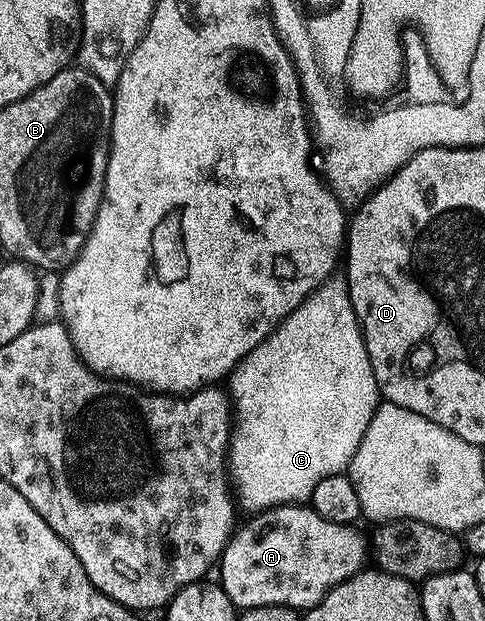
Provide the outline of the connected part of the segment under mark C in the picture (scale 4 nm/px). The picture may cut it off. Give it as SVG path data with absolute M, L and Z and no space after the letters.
M329 275L322 284L316 285L304 301L299 304L292 313L280 321L275 328L272 329L270 335L260 343L257 348L250 350L250 354L245 356L239 365L238 373L248 384L260 384L260 408L256 408L252 412L252 436L256 440L264 440L272 432L272 456L248 456L244 460L244 465L237 474L234 488L238 493L238 504L248 511L248 514L259 514L269 508L279 508L285 504L303 505L305 502L311 501L314 494L314 486L318 486L318 482L322 482L322 478L330 478L331 476L339 476L347 473L348 464L354 458L354 454L358 450L358 446L362 442L362 434L366 434L366 426L370 426L370 418L374 418L376 408L382 403L380 387L374 378L374 370L370 366L370 354L366 354L366 346L364 345L364 336L360 333L360 323L356 317L354 306L350 302L350 294L348 293L348 282L343 275Z

